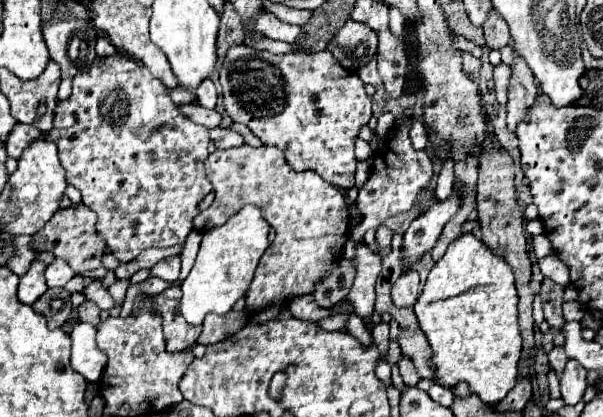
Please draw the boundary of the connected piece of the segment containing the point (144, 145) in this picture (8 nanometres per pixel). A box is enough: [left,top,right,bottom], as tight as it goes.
[48,54,212,262]

